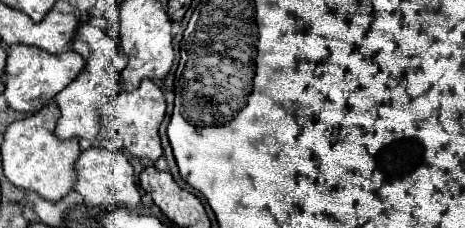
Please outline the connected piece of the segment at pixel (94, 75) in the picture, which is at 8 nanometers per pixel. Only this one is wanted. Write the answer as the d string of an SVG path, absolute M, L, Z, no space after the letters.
M89 21L81 23L75 31L75 37L71 41L71 49L81 53L85 59L83 71L69 83L57 97L57 105L61 111L61 117L57 121L55 135L61 139L71 139L71 137L83 137L83 139L95 139L101 137L101 125L99 125L99 115L97 107L101 99L119 93L121 91L121 71L127 65L127 59L121 55L119 45L115 39L111 39L103 29L91 25Z

